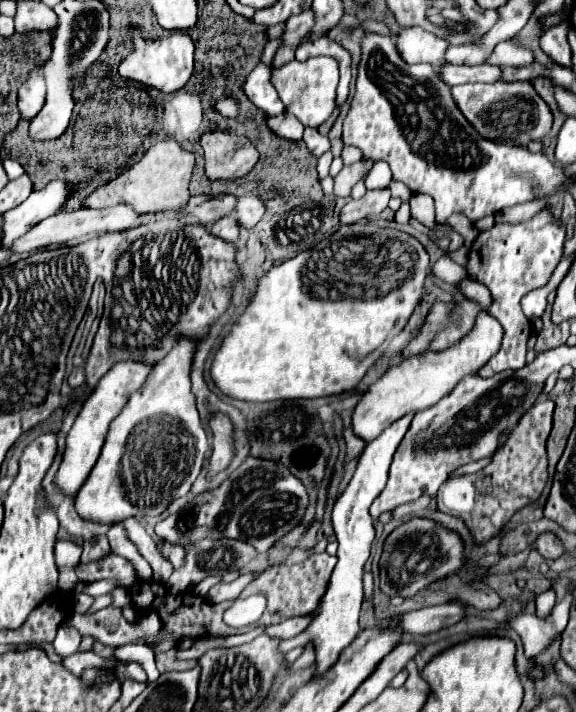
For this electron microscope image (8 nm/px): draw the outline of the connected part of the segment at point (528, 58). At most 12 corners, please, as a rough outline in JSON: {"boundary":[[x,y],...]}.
{"boundary":[[516,40],[494,48],[488,62],[526,66],[534,52]]}

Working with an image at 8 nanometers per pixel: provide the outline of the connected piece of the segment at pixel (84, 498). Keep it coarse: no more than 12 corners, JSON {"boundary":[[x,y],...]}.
{"boundary":[[182,336],[110,424],[76,512],[116,524],[188,494],[208,436]]}

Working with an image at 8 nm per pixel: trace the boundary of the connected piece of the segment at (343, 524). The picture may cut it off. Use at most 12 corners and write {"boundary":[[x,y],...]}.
{"boundary":[[412,412],[366,444],[334,504],[338,564],[316,618],[316,674],[360,632],[368,508],[384,490]]}

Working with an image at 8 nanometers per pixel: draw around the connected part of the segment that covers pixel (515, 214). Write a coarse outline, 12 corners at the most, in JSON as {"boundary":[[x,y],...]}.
{"boundary":[[546,200],[520,204],[496,214],[496,224],[520,224],[542,210]]}

